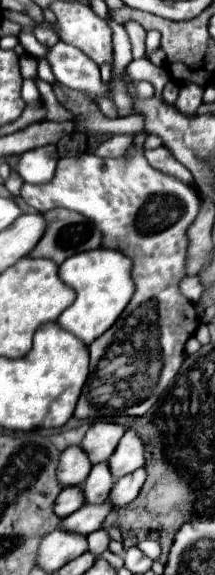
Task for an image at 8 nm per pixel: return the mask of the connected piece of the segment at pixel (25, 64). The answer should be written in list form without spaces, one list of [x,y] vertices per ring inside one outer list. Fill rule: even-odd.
[[[23,54],[19,60],[19,68],[21,68],[23,78],[33,78],[37,74],[37,60],[29,54]]]

